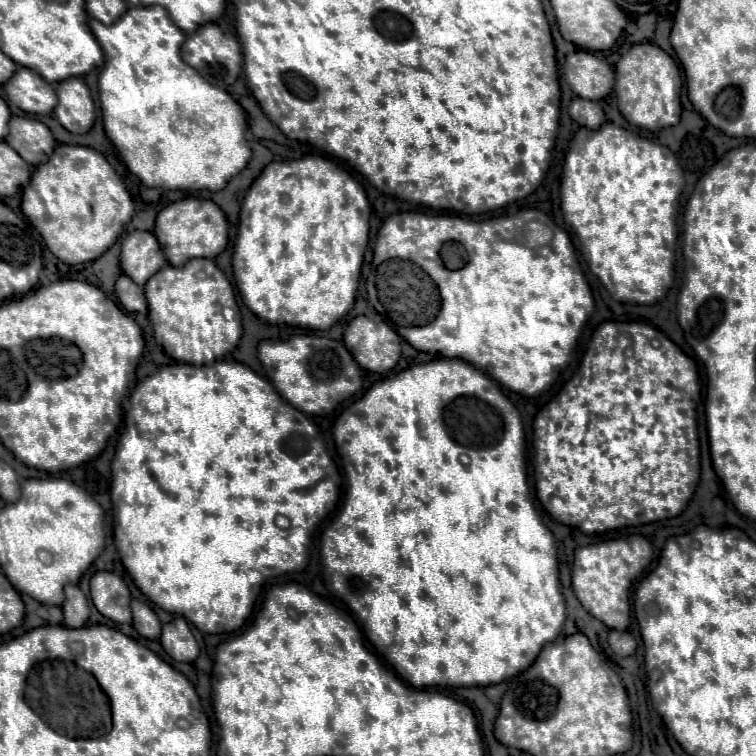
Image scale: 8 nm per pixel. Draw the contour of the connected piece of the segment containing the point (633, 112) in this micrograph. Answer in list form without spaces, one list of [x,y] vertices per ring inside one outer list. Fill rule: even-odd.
[[[634,44],[616,64],[616,100],[622,116],[648,132],[656,132],[680,122],[680,68],[676,62],[656,44]]]

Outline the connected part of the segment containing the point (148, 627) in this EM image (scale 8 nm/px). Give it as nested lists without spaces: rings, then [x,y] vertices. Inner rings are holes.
[[[132,600],[132,616],[134,616],[132,624],[140,636],[150,638],[150,640],[160,638],[160,620],[148,604],[140,600]]]

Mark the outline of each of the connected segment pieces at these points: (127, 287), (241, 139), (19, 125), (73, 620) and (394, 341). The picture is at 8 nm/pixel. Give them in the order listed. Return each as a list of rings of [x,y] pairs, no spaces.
[[[128,276],[118,278],[116,292],[118,292],[120,304],[128,312],[140,312],[140,314],[148,312],[148,306],[146,306],[146,300],[144,300],[144,290],[140,286],[132,284],[132,280],[128,280]]]
[[[130,6],[114,24],[104,26],[90,20],[90,30],[106,54],[106,68],[100,74],[100,108],[108,140],[118,148],[126,168],[148,188],[166,190],[222,190],[232,176],[240,174],[250,160],[246,142],[246,112],[222,88],[210,84],[180,56],[184,32],[160,6]]]
[[[18,118],[10,120],[10,134],[6,142],[32,166],[42,164],[56,148],[56,140],[52,132],[38,120]]]
[[[68,586],[68,588],[64,588],[64,594],[66,594],[66,600],[62,604],[64,624],[68,628],[86,626],[88,616],[90,616],[90,606],[88,606],[84,592],[78,586]]]
[[[358,316],[348,324],[344,346],[360,368],[378,374],[392,370],[400,358],[400,336],[388,324],[376,324],[366,316]]]

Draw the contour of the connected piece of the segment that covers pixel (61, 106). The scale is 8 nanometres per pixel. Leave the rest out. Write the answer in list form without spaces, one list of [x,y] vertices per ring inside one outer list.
[[[68,78],[56,84],[58,106],[54,110],[60,124],[74,134],[86,134],[94,124],[94,102],[90,90],[80,78]]]

